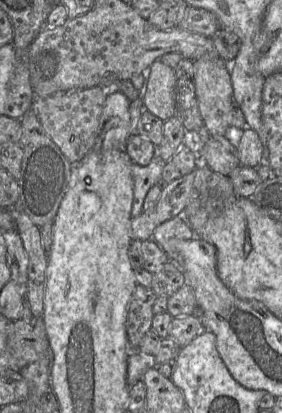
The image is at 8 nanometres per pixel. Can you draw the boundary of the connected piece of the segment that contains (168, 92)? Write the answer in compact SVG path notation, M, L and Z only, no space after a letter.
M156 60L146 72L146 91L143 97L145 109L166 121L176 115L175 71Z

